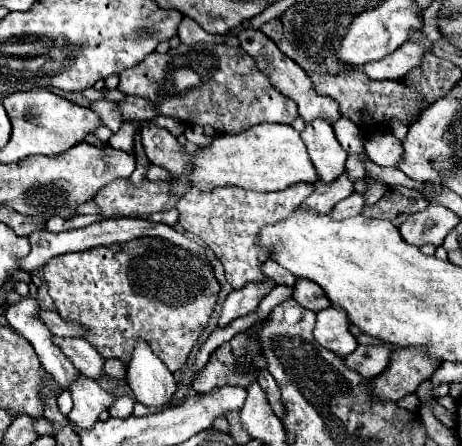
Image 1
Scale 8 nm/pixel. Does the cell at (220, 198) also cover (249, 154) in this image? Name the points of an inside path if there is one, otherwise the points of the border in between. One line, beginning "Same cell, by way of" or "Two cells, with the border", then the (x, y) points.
Two cells, with the border (191, 186), (199, 187), (202, 191), (236, 186), (245, 190), (252, 190), (253, 192), (276, 192), (284, 191), (284, 189), (296, 183), (314, 184)

